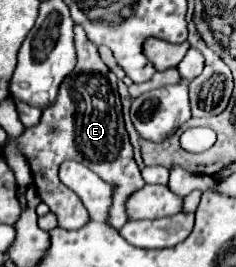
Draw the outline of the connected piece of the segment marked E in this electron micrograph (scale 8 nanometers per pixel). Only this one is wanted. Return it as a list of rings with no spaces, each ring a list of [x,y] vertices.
[[[74,26],[74,44],[78,56],[74,72],[62,80],[54,106],[42,110],[40,122],[36,126],[24,128],[22,136],[16,138],[16,144],[18,150],[26,154],[36,190],[42,202],[46,202],[50,210],[58,216],[60,228],[78,230],[86,226],[86,222],[90,222],[90,214],[80,198],[58,180],[58,166],[64,160],[80,162],[82,156],[82,164],[86,164],[94,174],[112,184],[114,194],[108,224],[120,230],[126,224],[124,202],[134,190],[144,186],[144,180],[136,160],[132,158],[132,144],[128,142],[128,132],[122,120],[122,104],[116,88],[116,76],[100,60],[98,48],[86,38],[82,26]]]

